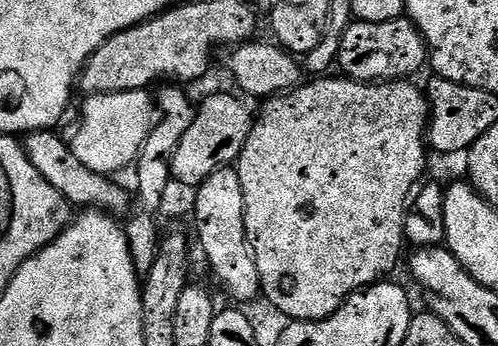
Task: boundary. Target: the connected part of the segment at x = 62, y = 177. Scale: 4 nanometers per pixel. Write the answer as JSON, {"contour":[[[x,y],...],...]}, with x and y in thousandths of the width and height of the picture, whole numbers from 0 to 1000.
{"contour":[[[94,376],[88,382],[64,382],[50,396],[48,425],[56,457],[72,491],[80,491],[80,503],[88,503],[88,514],[96,526],[104,526],[104,538],[112,538],[112,549],[120,549],[120,561],[131,578],[139,578],[143,592],[157,607],[195,607],[215,618],[251,616],[263,598],[265,566],[259,552],[251,555],[241,535],[235,532],[235,517],[223,514],[219,506],[203,497],[187,497],[177,491],[177,480],[169,480],[169,468],[161,468],[161,457],[153,457],[153,445],[141,431],[139,413],[129,402],[116,396],[118,384],[108,376]]]}

